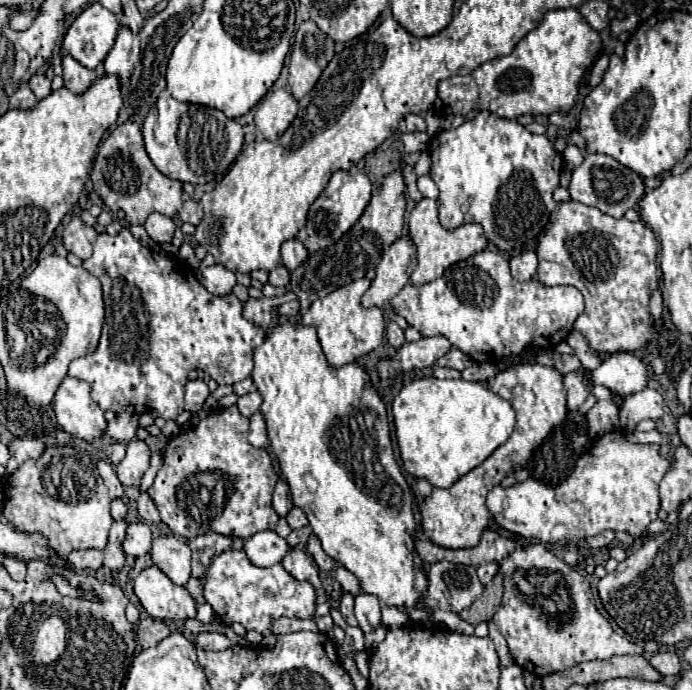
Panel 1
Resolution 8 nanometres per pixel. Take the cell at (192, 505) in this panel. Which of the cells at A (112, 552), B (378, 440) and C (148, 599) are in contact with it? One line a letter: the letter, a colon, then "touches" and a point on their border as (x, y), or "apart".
A: apart
B: touches (275, 462)
C: apart

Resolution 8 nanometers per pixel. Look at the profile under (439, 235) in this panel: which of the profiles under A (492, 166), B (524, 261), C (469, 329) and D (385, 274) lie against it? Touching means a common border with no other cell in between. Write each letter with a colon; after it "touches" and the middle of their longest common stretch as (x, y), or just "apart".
A: touches (461, 224)
B: apart
C: touches (447, 268)
D: touches (416, 255)

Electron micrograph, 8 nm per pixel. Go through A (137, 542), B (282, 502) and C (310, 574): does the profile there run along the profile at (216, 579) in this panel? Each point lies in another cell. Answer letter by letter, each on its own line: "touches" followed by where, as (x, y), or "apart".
A: apart
B: apart
C: touches (297, 578)

